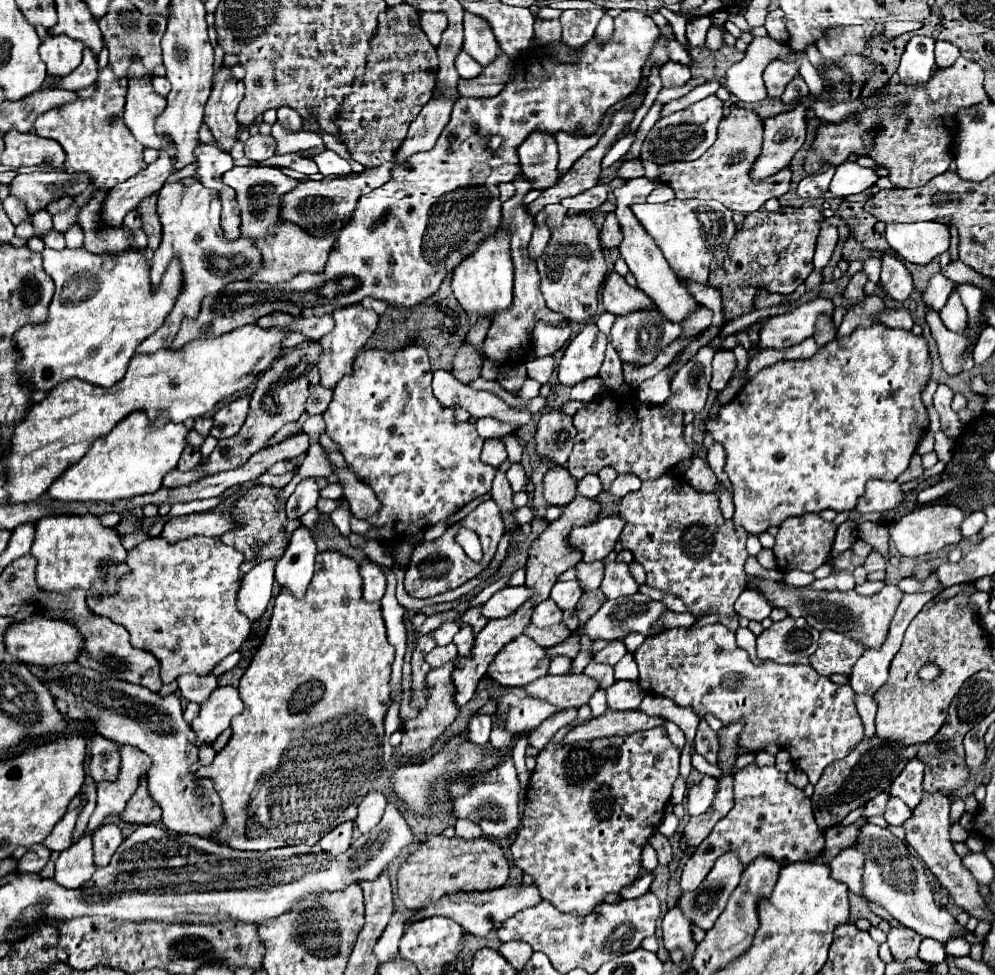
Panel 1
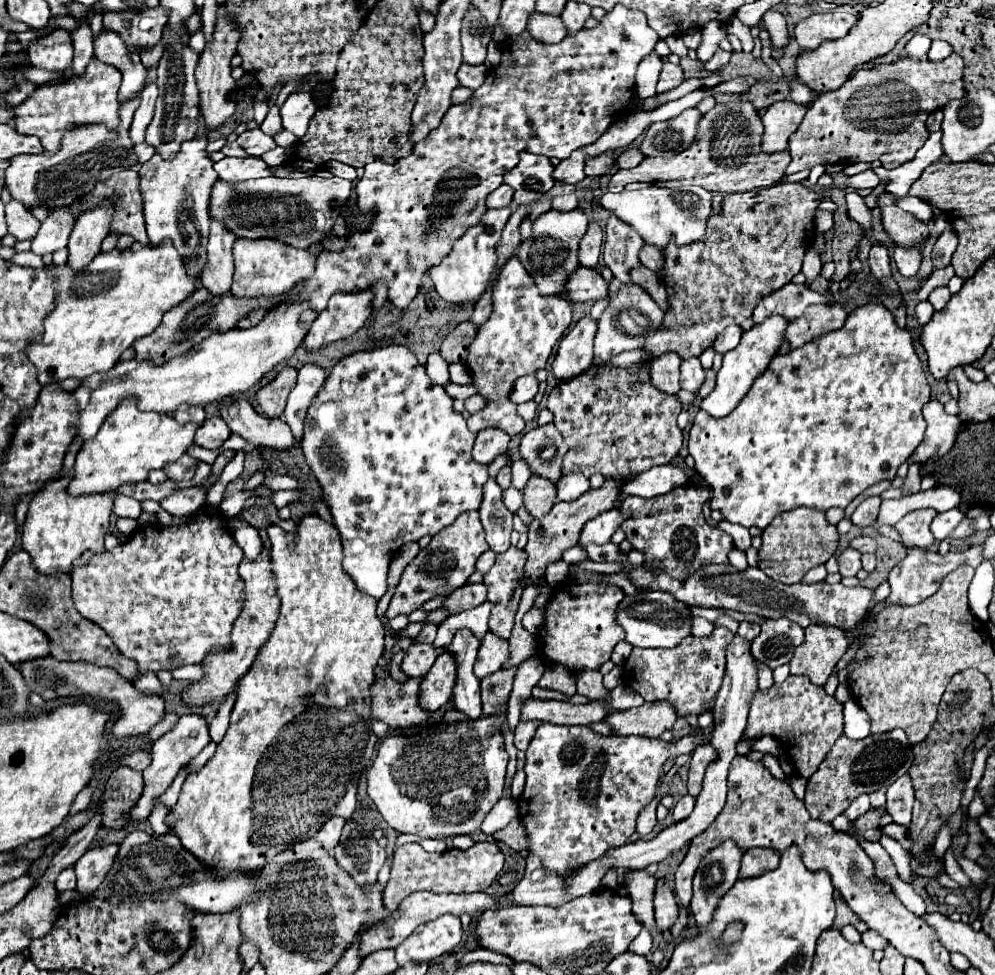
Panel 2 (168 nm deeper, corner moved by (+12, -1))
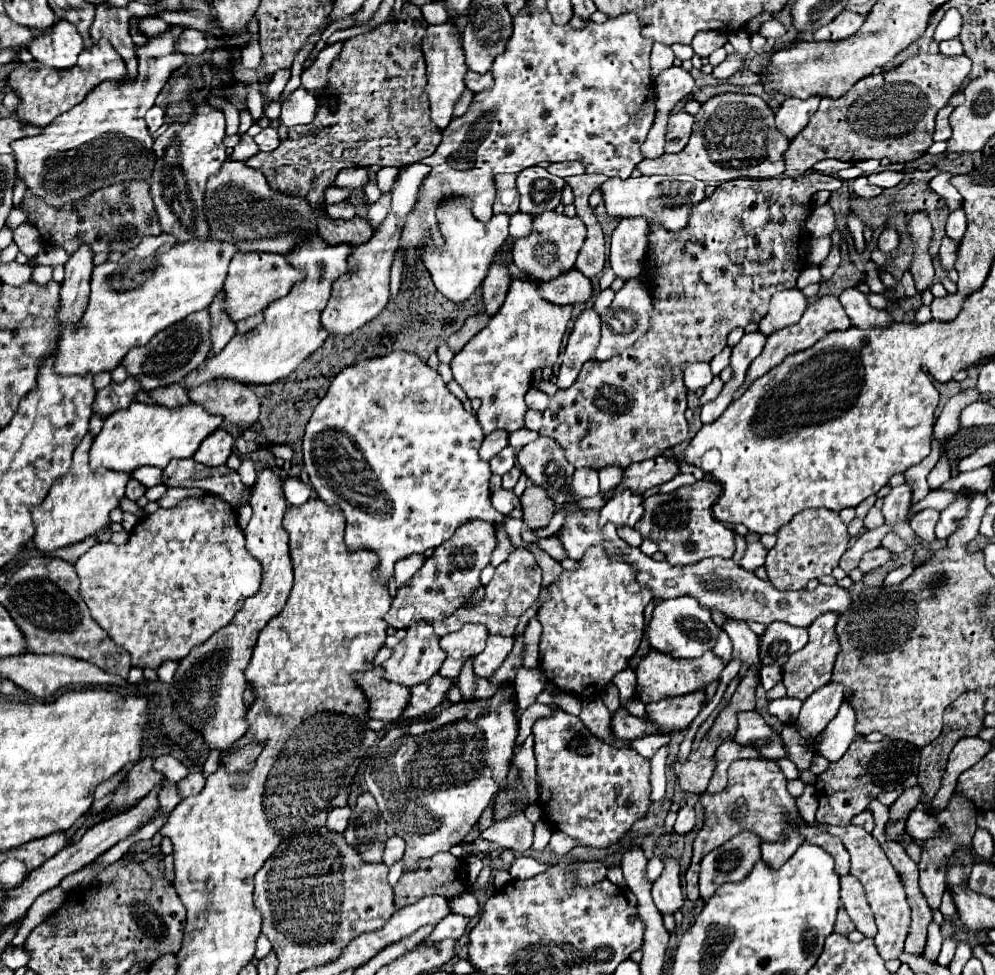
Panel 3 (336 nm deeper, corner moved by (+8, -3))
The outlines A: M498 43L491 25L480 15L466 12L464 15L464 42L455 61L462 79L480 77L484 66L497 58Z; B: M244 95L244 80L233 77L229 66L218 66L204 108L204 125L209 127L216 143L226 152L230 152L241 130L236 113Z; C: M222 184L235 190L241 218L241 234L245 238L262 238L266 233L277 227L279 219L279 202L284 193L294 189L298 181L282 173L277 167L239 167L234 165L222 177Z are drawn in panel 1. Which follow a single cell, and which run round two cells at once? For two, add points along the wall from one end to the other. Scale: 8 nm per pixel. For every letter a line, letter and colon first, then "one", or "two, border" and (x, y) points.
A: two, border (462, 51), (467, 52), (483, 66)
B: one
C: one

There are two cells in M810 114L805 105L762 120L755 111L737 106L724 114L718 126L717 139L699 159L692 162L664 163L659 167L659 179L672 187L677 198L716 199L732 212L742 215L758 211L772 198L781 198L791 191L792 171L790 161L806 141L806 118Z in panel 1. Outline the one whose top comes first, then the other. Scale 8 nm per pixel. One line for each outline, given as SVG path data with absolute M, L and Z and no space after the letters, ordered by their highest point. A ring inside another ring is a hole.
M800 104L790 111L764 120L761 155L753 164L752 178L772 177L790 164L806 141L806 118L809 114L809 109Z
M737 106L724 114L718 126L717 139L699 159L692 162L664 163L659 167L659 179L672 187L677 198L716 199L732 212L742 215L758 211L772 198L781 198L791 191L791 164L772 177L752 178L753 164L761 155L764 140L764 120L755 111Z

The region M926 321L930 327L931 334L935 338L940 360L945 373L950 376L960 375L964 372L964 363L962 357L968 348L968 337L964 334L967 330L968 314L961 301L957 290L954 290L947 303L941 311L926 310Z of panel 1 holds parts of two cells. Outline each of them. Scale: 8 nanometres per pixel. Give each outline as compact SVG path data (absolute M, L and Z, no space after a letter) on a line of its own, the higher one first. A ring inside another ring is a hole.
M954 290L941 311L938 311L945 327L955 333L967 330L968 314L957 290Z
M927 309L926 321L933 338L935 338L945 373L950 376L960 375L965 371L962 357L968 348L968 337L947 329L937 311Z

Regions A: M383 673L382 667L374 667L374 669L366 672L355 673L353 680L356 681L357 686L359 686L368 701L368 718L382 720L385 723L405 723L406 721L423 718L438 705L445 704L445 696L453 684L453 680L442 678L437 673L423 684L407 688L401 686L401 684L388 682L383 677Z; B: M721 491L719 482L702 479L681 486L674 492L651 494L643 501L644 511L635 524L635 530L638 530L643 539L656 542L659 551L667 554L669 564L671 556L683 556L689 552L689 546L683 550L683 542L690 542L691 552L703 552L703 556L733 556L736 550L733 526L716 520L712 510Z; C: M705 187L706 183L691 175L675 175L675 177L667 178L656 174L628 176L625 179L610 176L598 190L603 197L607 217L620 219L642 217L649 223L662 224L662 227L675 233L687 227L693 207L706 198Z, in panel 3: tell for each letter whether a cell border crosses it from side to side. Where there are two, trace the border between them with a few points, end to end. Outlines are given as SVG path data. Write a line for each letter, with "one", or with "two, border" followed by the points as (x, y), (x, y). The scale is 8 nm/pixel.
A: two, border (409, 688), (407, 705), (396, 721)
B: one
C: one

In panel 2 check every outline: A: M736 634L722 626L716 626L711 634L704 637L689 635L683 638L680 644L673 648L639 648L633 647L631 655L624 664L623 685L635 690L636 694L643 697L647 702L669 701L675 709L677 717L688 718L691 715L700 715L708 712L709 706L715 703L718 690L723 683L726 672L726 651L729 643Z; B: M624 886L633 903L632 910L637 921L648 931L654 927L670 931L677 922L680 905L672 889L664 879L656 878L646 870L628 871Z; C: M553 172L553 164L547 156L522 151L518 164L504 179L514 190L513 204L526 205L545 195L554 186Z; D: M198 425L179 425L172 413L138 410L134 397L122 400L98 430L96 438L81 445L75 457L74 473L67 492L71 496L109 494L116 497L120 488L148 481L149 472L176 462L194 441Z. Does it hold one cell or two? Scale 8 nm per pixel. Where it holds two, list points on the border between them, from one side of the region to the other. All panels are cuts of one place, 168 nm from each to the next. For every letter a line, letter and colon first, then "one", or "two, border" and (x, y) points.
A: one
B: two, border (656, 880), (653, 894), (653, 919), (656, 926)
C: one
D: one

